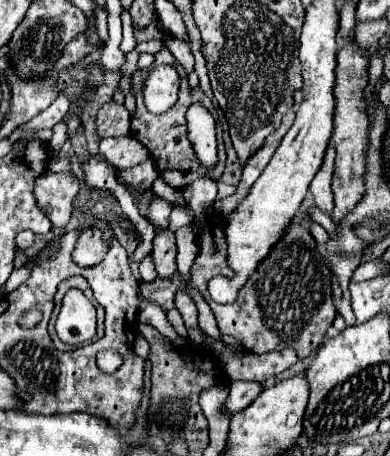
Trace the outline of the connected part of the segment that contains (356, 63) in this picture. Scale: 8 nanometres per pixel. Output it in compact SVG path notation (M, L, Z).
M347 39L337 53L337 67L335 67L335 125L331 133L331 141L337 149L335 171L333 171L333 199L335 209L331 219L335 225L343 221L347 213L355 209L355 205L365 195L365 169L367 159L365 153L369 149L369 121L363 103L363 87L367 85L367 69L369 69L369 53L361 49L353 39Z

